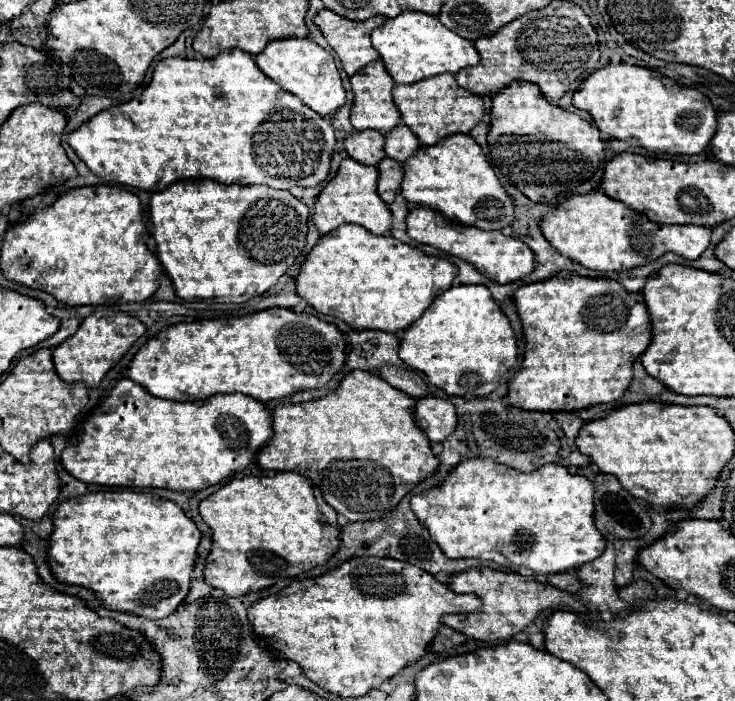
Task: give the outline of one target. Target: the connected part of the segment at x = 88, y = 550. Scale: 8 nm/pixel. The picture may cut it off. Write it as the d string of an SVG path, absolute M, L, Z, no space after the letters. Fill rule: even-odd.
M131 490L89 492L55 510L47 562L59 582L93 590L107 610L159 620L187 596L199 542L199 528L171 500Z

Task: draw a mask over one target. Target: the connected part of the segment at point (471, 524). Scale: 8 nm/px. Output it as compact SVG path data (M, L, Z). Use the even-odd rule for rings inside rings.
M473 458L473 460L463 460L461 464L457 464L449 474L447 478L443 480L443 484L423 492L423 494L417 494L411 498L411 510L413 514L419 518L419 522L429 530L431 538L439 544L439 548L443 550L443 554L447 558L479 558L479 560L487 560L487 562L495 562L503 568L509 568L525 578L541 578L541 576L547 576L547 574L559 574L559 572L567 572L567 570L575 570L579 568L581 564L585 562L593 562L597 556L601 556L601 552L605 550L605 540L601 536L601 532L595 528L593 524L593 484L585 478L585 476L573 476L567 472L567 468L559 466L559 464L545 464L541 466L539 470L535 472L519 472L519 470L513 470L509 466L503 466L495 460L489 460L489 458Z

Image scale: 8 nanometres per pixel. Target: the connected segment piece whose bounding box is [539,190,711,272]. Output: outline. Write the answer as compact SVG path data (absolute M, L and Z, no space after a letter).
M599 190L573 194L543 214L539 222L541 234L563 256L601 272L623 272L657 260L667 252L675 252L687 260L699 258L711 238L711 230L697 225L663 225L647 220L643 212L605 196Z

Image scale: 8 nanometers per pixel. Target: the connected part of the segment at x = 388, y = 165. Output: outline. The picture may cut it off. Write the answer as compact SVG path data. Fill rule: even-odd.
M383 158L381 164L377 164L379 170L379 196L385 204L391 204L395 200L395 194L401 186L401 178L403 178L403 170L401 164L397 160L391 158Z

